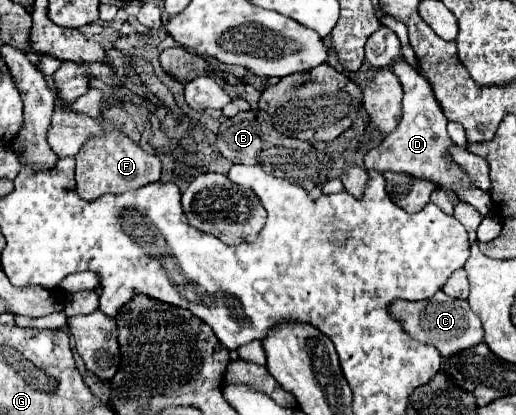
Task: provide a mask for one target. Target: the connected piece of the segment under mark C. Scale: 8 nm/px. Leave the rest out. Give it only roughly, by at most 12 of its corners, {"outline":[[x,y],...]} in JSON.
{"outline":[[393,300],[389,314],[443,358],[483,342],[467,300]]}

